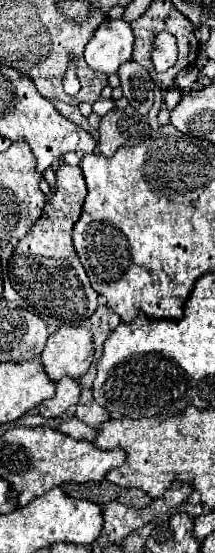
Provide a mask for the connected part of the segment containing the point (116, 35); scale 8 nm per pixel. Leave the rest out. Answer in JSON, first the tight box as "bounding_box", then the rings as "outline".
{"bounding_box":[84,19,132,75],"outline":[[[104,19],[84,49],[84,59],[90,69],[106,75],[132,59],[132,27],[124,19]]]}

